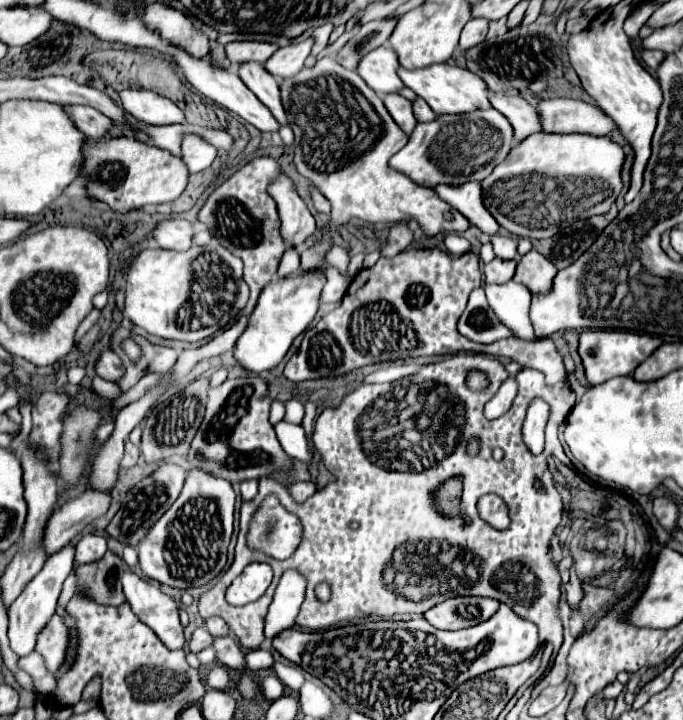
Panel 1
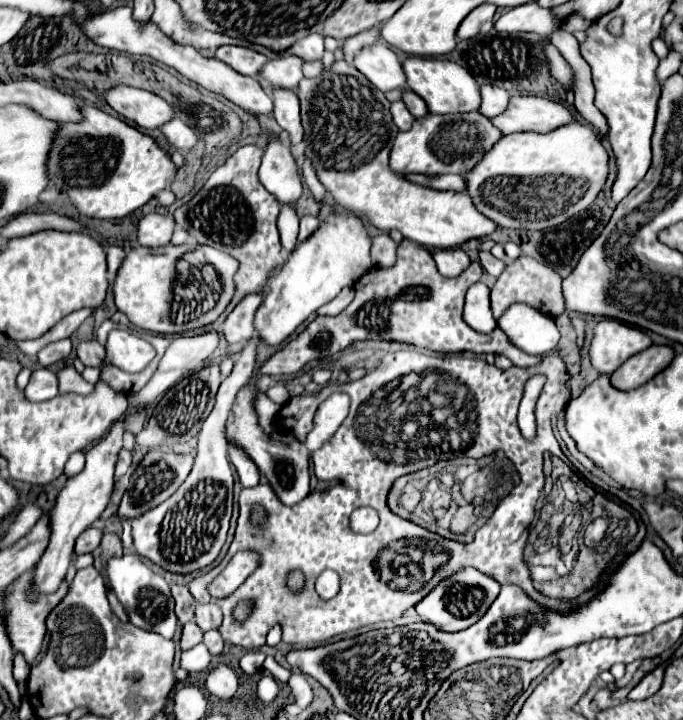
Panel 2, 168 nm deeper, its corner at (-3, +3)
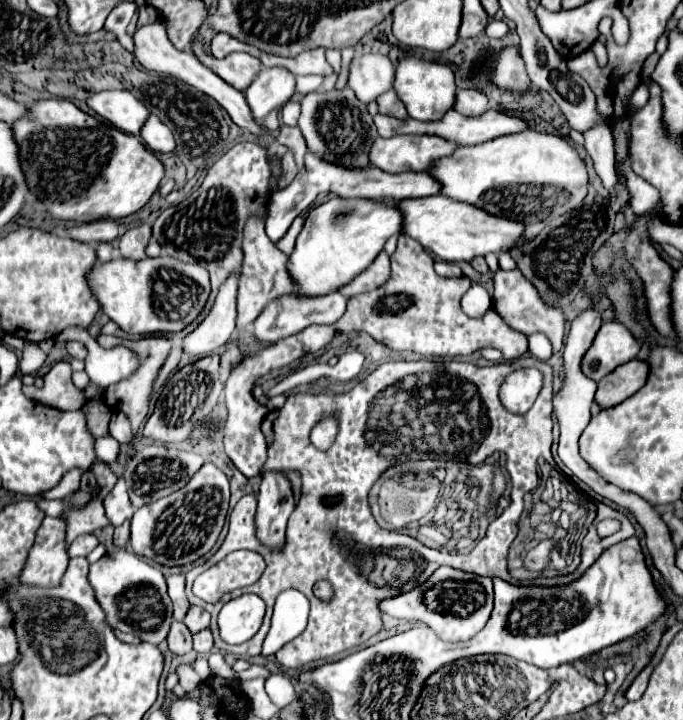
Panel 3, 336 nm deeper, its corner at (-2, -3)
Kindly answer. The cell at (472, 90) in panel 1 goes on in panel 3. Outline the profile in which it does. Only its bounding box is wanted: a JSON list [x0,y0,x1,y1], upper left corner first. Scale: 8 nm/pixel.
[393,57,455,121]

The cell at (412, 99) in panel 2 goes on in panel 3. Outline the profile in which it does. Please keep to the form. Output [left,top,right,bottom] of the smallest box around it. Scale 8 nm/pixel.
[375,91,407,119]

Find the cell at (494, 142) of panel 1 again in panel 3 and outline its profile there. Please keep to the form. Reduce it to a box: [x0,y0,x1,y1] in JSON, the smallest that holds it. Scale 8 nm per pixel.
[369,135,455,173]

